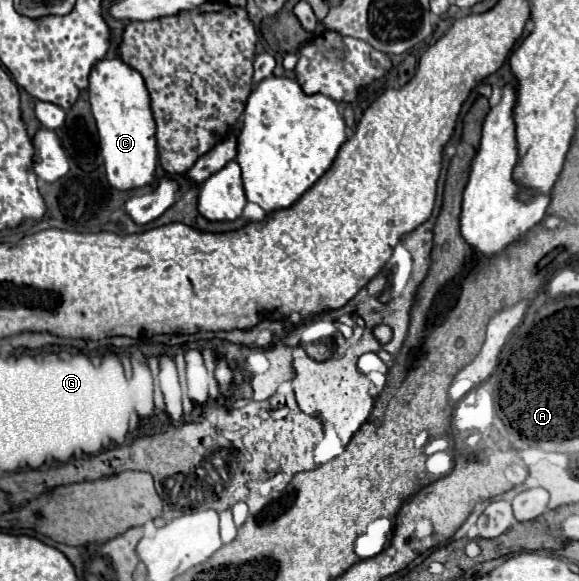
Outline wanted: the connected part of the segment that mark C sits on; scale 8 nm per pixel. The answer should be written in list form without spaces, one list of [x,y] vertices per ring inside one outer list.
[[[120,58],[100,60],[90,74],[88,86],[92,114],[98,126],[100,152],[106,166],[106,178],[116,190],[144,188],[154,182],[156,174],[156,126],[150,110],[150,98],[142,76],[128,68]]]

